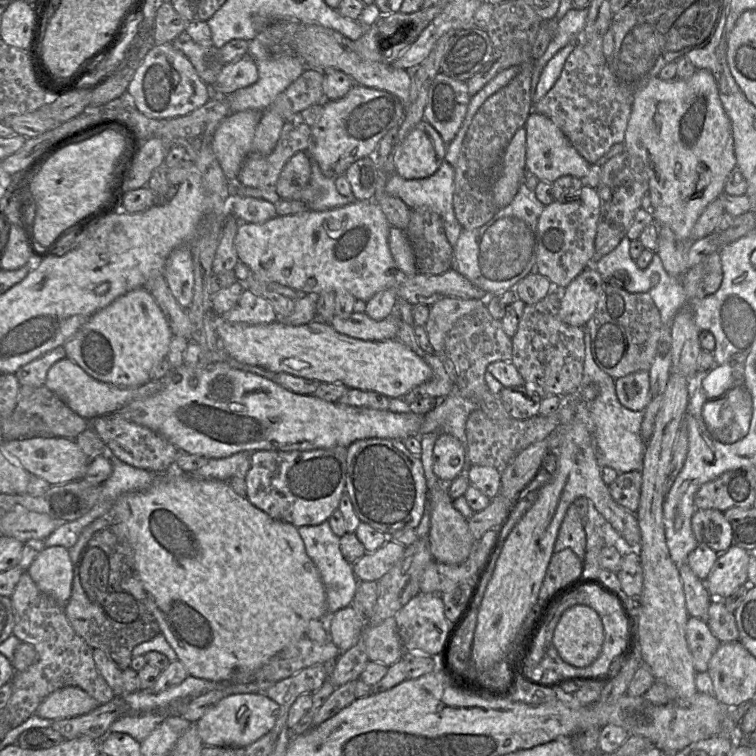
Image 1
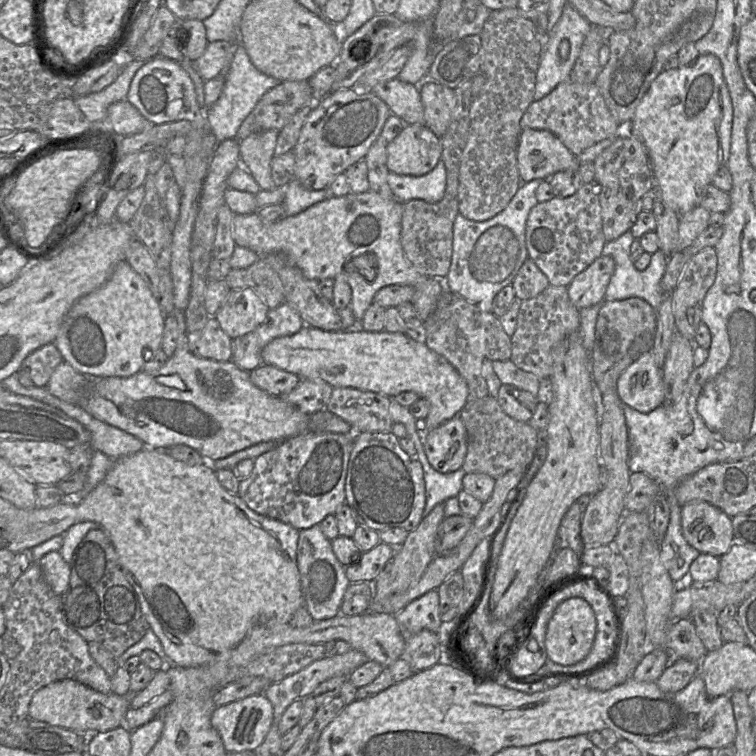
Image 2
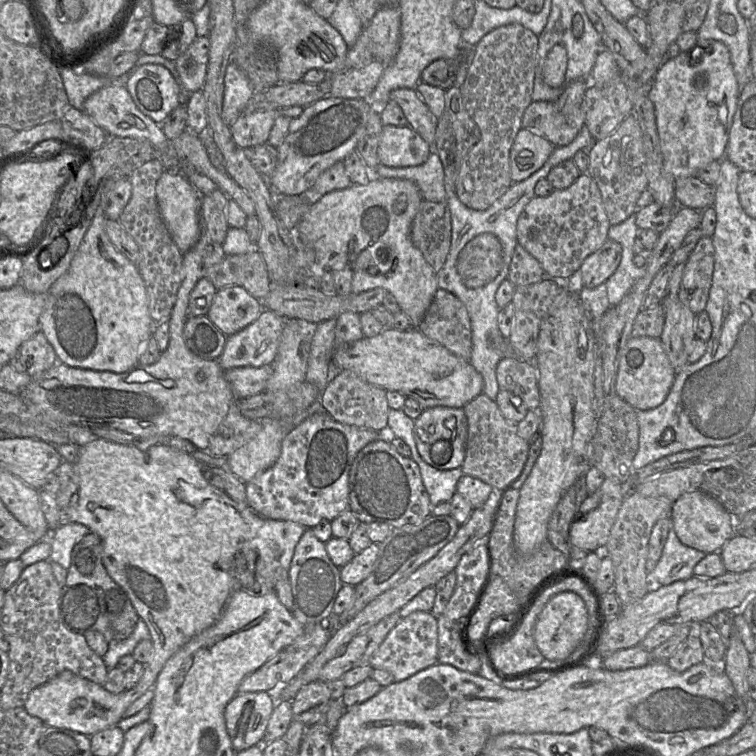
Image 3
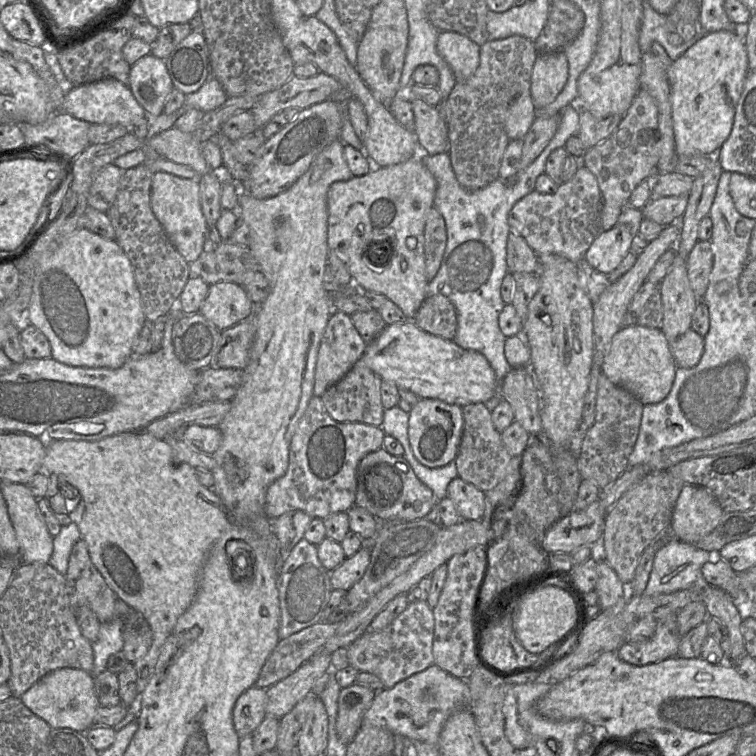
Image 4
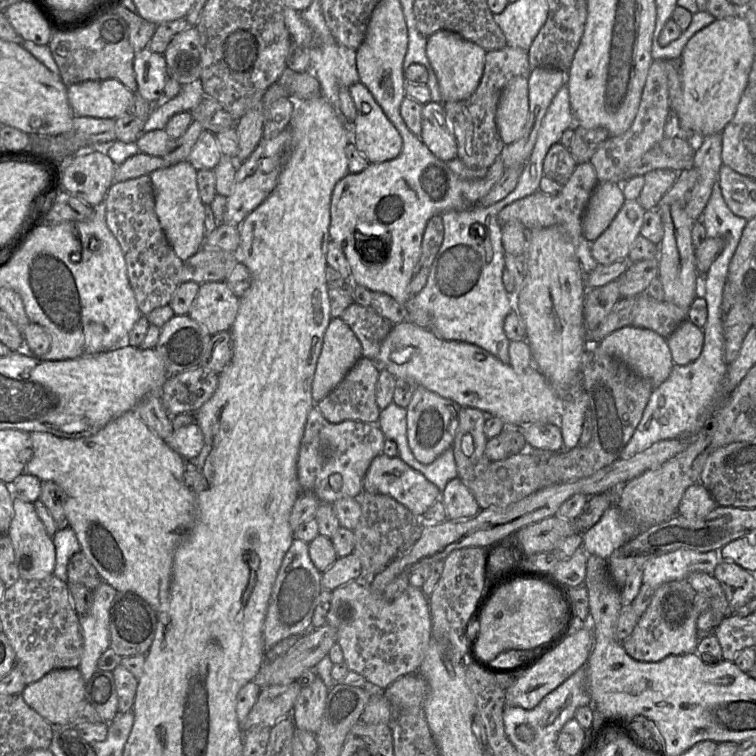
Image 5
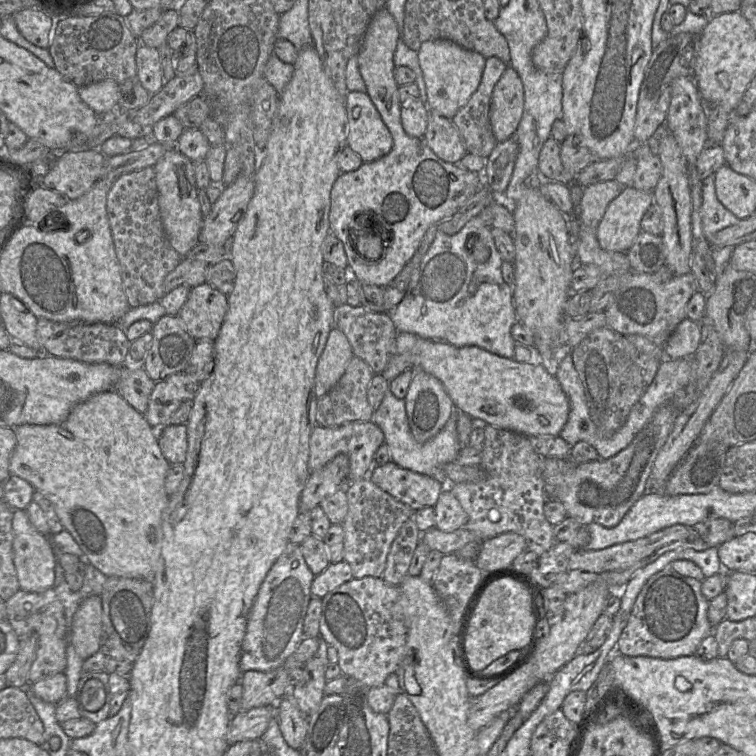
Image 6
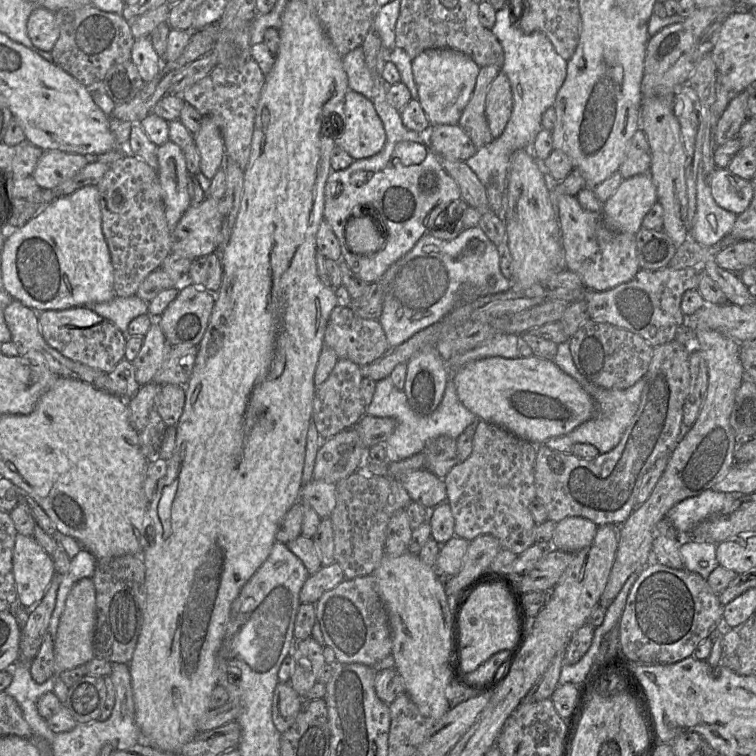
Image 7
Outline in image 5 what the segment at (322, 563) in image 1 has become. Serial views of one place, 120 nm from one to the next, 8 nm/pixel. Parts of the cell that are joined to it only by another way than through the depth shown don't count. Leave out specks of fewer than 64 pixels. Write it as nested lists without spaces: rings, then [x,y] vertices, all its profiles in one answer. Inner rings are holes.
[[[294,538],[279,568],[274,582],[263,627],[266,652],[291,636],[302,636],[311,630],[312,617],[323,590],[322,573],[309,556],[309,544]]]

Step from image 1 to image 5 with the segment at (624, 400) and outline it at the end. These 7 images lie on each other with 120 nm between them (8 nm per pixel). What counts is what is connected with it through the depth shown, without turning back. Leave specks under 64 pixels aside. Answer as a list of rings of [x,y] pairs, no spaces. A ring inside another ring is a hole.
[[[633,325],[622,327],[607,335],[599,345],[604,352],[623,361],[636,374],[649,380],[653,388],[668,378],[674,365],[666,338],[648,328]]]

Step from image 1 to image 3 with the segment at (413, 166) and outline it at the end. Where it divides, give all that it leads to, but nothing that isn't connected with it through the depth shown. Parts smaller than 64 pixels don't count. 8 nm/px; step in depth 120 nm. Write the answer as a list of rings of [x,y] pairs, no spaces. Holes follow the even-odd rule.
[[[383,125],[378,144],[381,164],[393,167],[418,166],[432,152],[432,147],[409,125]]]

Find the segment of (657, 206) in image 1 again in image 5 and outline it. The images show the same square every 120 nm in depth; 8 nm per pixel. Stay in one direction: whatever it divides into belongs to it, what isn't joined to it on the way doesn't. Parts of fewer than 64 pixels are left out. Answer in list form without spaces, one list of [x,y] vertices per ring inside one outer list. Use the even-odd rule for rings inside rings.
[[[741,14],[715,19],[689,40],[679,59],[683,96],[677,114],[686,137],[704,138],[724,130],[748,87],[754,56],[755,38]]]

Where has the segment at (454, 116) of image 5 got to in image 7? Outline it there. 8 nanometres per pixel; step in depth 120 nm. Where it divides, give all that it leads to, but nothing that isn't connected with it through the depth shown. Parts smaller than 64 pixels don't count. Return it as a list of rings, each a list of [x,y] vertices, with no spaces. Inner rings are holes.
[[[496,66],[480,68],[472,96],[458,121],[476,148],[486,146],[494,139],[485,114],[485,100],[492,81],[500,71]]]

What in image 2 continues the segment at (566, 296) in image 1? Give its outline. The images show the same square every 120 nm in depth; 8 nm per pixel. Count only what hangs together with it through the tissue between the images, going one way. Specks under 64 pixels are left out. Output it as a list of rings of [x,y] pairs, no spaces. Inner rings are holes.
[[[599,256],[568,285],[568,296],[573,306],[581,310],[605,300],[606,288],[615,270],[611,256]]]

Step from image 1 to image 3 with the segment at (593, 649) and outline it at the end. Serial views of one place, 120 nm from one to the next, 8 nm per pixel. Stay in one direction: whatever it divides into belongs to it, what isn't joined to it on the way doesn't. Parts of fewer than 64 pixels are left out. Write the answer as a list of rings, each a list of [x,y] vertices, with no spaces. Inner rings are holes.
[[[561,592],[554,596],[538,616],[534,640],[543,657],[550,661],[567,659],[580,645],[588,629],[588,611],[580,596],[574,592]]]

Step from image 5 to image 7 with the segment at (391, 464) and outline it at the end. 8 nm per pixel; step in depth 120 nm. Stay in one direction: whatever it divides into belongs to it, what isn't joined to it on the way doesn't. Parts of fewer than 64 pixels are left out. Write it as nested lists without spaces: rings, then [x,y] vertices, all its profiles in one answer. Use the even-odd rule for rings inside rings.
[[[427,469],[404,473],[397,478],[409,494],[411,501],[428,510],[447,501],[445,481]]]

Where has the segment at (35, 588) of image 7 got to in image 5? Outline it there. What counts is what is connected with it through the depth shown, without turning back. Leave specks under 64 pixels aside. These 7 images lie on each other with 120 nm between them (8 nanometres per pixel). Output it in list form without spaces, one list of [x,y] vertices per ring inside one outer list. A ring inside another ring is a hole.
[[[18,497],[13,498],[14,516],[8,535],[14,547],[15,561],[20,578],[25,580],[43,579],[54,574],[56,550],[51,537],[40,520],[33,503]]]

